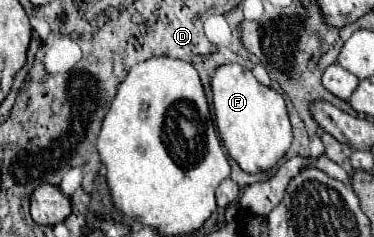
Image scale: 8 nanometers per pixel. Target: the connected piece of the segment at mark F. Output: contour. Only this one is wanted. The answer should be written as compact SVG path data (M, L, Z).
M239 64L219 66L211 80L211 92L217 116L217 130L229 156L247 174L259 174L275 168L275 164L285 156L293 140L283 96L273 88L259 84L251 70Z

